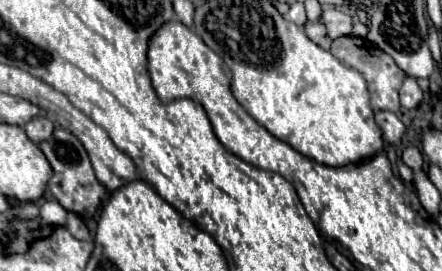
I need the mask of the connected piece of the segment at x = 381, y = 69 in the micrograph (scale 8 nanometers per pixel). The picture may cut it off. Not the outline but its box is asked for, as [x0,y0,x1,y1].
[330,36,406,112]

